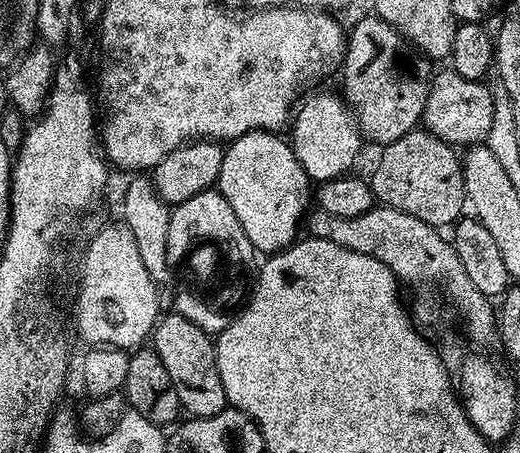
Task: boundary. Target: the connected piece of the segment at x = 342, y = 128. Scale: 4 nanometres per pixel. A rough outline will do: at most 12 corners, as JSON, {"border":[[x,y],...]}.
{"border":[[332,93],[295,114],[313,182],[343,177],[360,153],[353,114]]}

